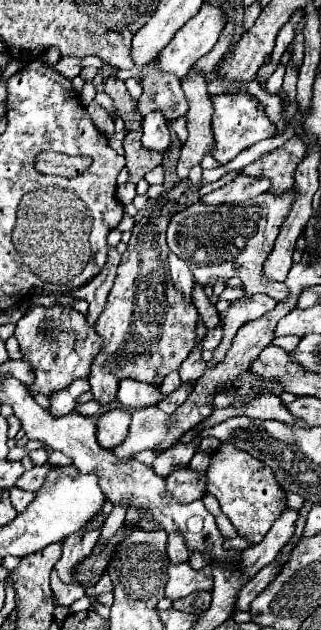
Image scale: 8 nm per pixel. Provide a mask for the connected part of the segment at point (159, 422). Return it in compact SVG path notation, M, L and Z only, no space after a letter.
M157 406L139 408L133 412L127 438L111 452L119 462L129 462L141 450L155 450L167 438L171 422L173 414L165 414Z

